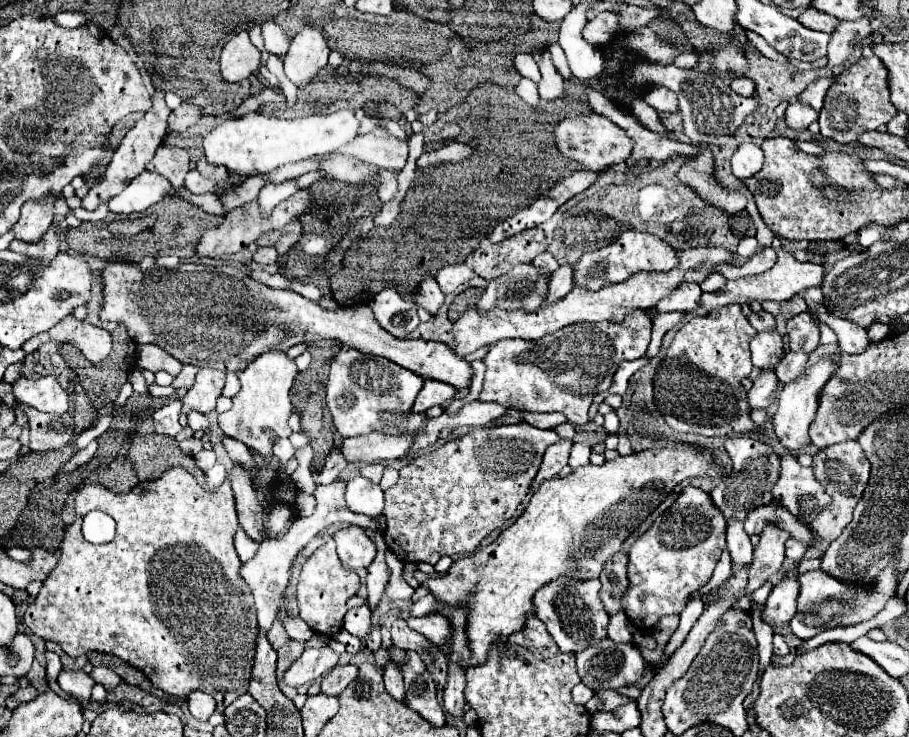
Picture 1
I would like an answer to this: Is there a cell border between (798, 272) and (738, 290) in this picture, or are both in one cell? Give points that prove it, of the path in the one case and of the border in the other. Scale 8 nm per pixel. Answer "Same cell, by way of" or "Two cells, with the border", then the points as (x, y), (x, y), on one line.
Same cell, by way of (768, 282)

